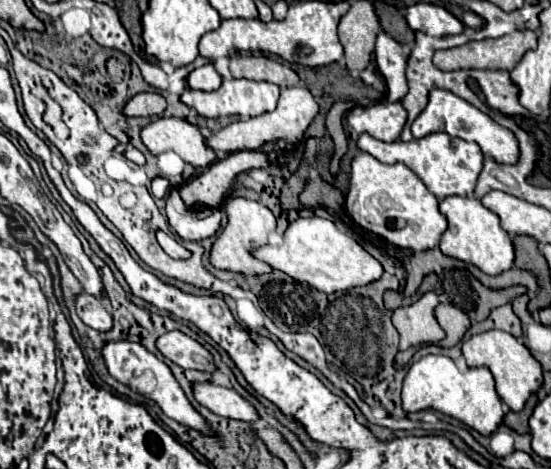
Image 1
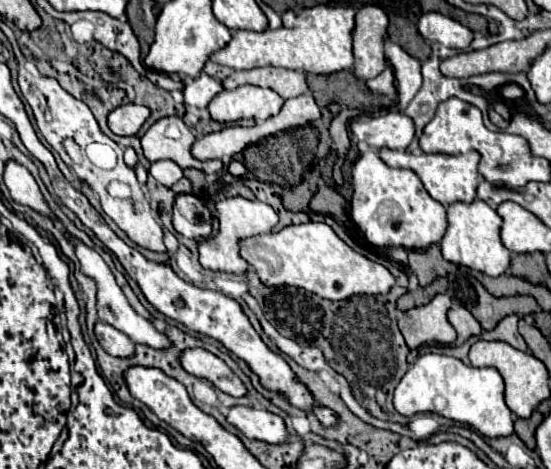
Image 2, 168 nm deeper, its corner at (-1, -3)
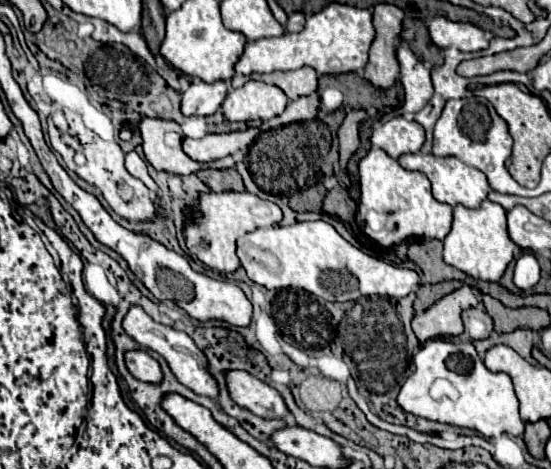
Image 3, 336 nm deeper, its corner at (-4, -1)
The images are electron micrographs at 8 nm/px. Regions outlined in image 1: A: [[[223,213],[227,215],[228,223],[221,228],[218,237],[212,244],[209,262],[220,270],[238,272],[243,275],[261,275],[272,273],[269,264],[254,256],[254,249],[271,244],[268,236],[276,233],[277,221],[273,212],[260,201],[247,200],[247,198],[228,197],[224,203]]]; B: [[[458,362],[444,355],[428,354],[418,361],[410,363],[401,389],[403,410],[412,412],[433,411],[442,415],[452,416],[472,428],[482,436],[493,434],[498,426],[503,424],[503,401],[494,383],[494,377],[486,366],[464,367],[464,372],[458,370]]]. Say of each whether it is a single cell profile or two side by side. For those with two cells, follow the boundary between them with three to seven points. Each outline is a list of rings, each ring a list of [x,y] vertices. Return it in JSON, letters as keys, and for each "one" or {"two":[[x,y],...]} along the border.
{"A":"one","B":"one"}

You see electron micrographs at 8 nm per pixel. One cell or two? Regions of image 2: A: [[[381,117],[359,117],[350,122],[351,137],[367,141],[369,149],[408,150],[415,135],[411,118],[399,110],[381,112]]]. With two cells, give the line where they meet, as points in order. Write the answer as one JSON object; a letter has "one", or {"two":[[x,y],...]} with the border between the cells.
{"A":"one"}

